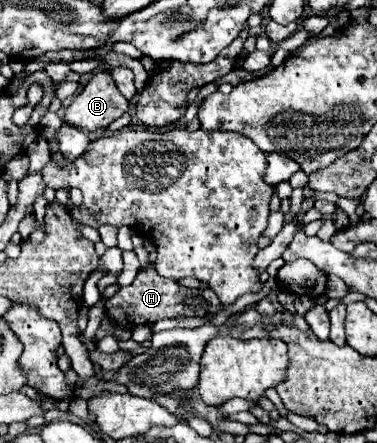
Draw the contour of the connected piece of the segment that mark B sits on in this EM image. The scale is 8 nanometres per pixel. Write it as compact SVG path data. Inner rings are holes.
M109 71L95 73L65 111L65 121L85 131L109 127L129 109Z

